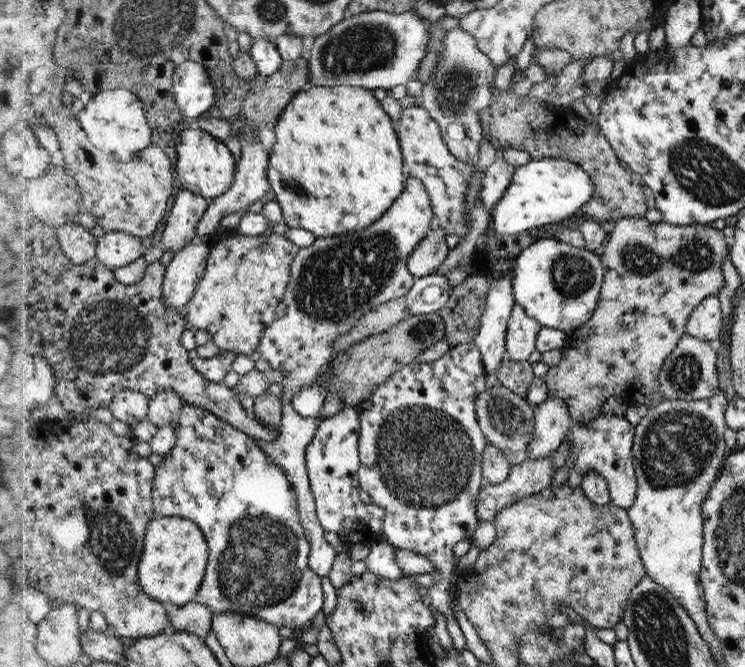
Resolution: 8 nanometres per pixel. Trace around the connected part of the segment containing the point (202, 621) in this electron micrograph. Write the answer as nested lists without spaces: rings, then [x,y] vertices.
[[[197,600],[180,607],[172,616],[171,622],[174,630],[188,631],[207,638],[208,634],[214,631],[214,617],[213,611]]]

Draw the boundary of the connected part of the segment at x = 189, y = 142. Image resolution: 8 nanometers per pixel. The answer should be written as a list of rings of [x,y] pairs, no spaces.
[[[197,127],[187,129],[182,134],[182,142],[177,150],[178,176],[183,185],[182,189],[192,190],[211,201],[219,199],[233,189],[237,180],[236,156],[222,140],[210,132]]]

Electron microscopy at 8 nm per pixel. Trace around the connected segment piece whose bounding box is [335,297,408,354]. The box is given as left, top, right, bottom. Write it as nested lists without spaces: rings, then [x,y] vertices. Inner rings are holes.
[[[400,297],[392,301],[386,301],[386,304],[378,305],[376,309],[370,310],[366,316],[362,316],[361,322],[352,328],[345,337],[342,337],[335,346],[335,354],[350,348],[352,344],[369,338],[373,335],[381,334],[389,330],[391,326],[398,324],[406,318],[406,300]]]

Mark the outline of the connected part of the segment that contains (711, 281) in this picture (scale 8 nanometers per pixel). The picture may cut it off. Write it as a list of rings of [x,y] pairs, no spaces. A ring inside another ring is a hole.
[[[624,217],[615,221],[609,241],[599,255],[601,262],[606,262],[606,286],[601,286],[602,302],[598,302],[587,323],[568,334],[567,344],[562,349],[564,356],[559,364],[548,368],[544,378],[549,396],[562,398],[573,420],[578,423],[594,420],[611,396],[648,407],[663,399],[659,381],[662,365],[685,337],[690,313],[705,298],[720,295],[724,286],[721,266],[728,256],[728,244],[724,233],[712,228],[712,224],[680,226],[664,220],[651,223],[645,217]]]

